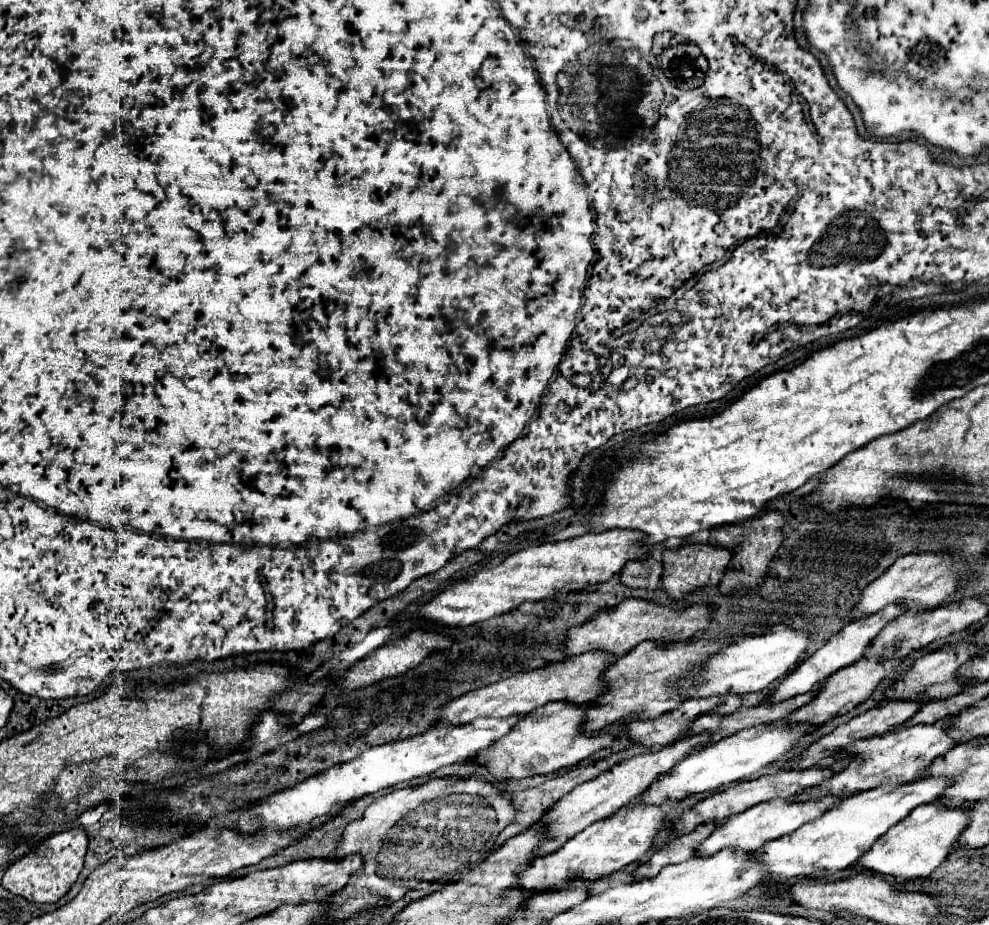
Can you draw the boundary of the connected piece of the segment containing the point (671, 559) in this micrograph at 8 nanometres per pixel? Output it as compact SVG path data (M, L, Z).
M690 542L684 544L680 548L674 550L664 550L662 552L662 564L664 564L664 572L662 572L662 588L672 596L672 598L680 598L684 592L696 590L700 586L712 584L716 586L726 570L726 566L730 564L730 556L732 552L728 552L726 548L714 546L710 542Z

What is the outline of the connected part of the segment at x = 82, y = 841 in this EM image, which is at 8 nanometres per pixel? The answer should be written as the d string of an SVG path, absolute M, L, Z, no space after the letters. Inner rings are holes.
M70 828L58 834L52 834L44 838L38 848L28 852L26 856L18 858L10 868L6 870L2 878L2 886L10 890L12 894L24 896L26 900L34 900L40 904L52 904L58 902L70 886L76 882L82 864L84 864L84 854L88 846L88 834L84 828Z

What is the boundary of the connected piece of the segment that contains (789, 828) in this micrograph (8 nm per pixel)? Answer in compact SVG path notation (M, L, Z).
M822 796L818 800L782 800L782 798L774 798L774 800L768 800L768 802L760 802L740 814L734 814L730 816L710 838L706 838L698 852L702 856L710 856L726 846L734 846L734 848L740 848L744 852L756 852L758 848L764 846L764 842L768 840L776 840L784 834L790 834L794 832L796 828L800 828L802 824L806 822L812 822L816 820L820 814L824 814L826 810L834 808L834 804L840 804L840 800L836 800L836 796Z

